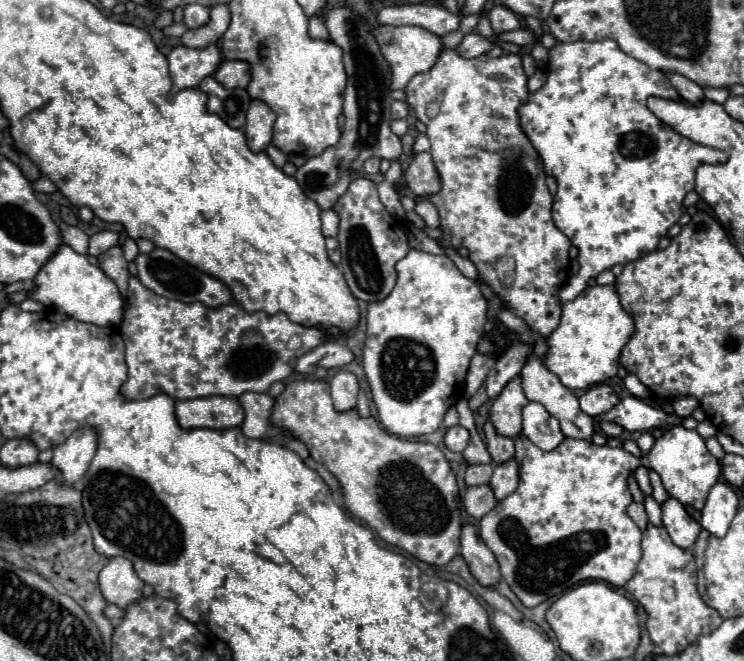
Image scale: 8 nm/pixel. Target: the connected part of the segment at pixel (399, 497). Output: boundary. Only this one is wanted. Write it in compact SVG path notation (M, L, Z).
M296 380L286 384L286 390L276 398L270 420L272 424L290 432L294 438L300 438L308 446L310 456L324 464L340 480L346 510L374 528L384 542L436 566L448 564L460 552L462 520L458 484L440 448L428 442L416 442L388 434L374 418L360 418L356 410L336 412L330 398L330 386L324 380Z

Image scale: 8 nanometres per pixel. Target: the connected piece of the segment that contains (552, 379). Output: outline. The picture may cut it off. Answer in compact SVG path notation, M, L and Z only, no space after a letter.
M528 354L526 356L526 364L520 372L520 378L522 378L522 388L524 388L524 394L528 400L534 400L534 402L540 402L554 418L558 418L560 422L560 428L564 432L564 436L572 436L572 438L584 438L584 440L592 440L592 434L594 434L594 420L580 412L580 406L578 406L578 398L560 382L560 378L556 374L552 374L544 362L534 356L534 354Z

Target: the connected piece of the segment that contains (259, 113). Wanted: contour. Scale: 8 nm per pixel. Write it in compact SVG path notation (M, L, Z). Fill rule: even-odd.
M254 100L250 104L248 114L246 114L244 134L252 152L264 152L266 146L272 142L274 120L276 116L272 116L272 110L264 102Z

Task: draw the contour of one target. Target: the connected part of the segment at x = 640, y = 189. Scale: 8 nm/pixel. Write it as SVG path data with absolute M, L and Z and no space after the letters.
M578 40L574 44L560 42L550 48L546 72L546 84L530 94L528 102L518 108L518 116L524 134L530 138L532 146L542 158L544 172L552 174L558 182L552 208L554 224L580 250L580 270L566 282L560 292L560 300L570 302L586 288L590 278L596 278L600 272L612 268L614 264L628 264L638 260L642 254L656 250L660 238L664 238L670 226L680 220L682 200L688 192L694 190L696 168L700 164L722 164L728 160L728 154L692 142L648 110L646 100L650 96L664 100L682 98L664 72L652 70L636 58L628 56L620 50L616 40Z

